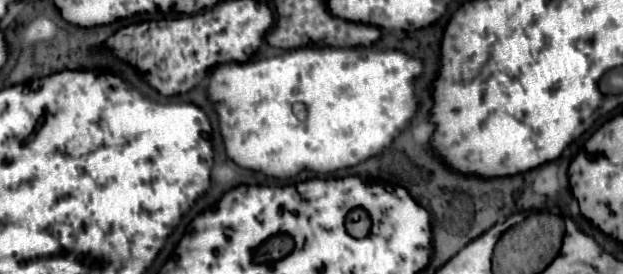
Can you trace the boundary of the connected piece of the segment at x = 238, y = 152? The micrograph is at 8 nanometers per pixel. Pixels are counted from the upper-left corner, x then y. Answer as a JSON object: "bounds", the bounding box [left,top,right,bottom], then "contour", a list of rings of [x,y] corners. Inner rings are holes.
{"bounds":[209,47,423,179],"contour":[[[307,47],[269,59],[217,67],[211,73],[209,97],[215,101],[219,113],[227,155],[243,169],[285,179],[295,177],[303,169],[313,173],[333,173],[381,153],[417,113],[419,105],[415,101],[413,85],[421,71],[423,61],[399,49]],[[295,103],[305,105],[305,121],[299,121],[293,113]]]}

